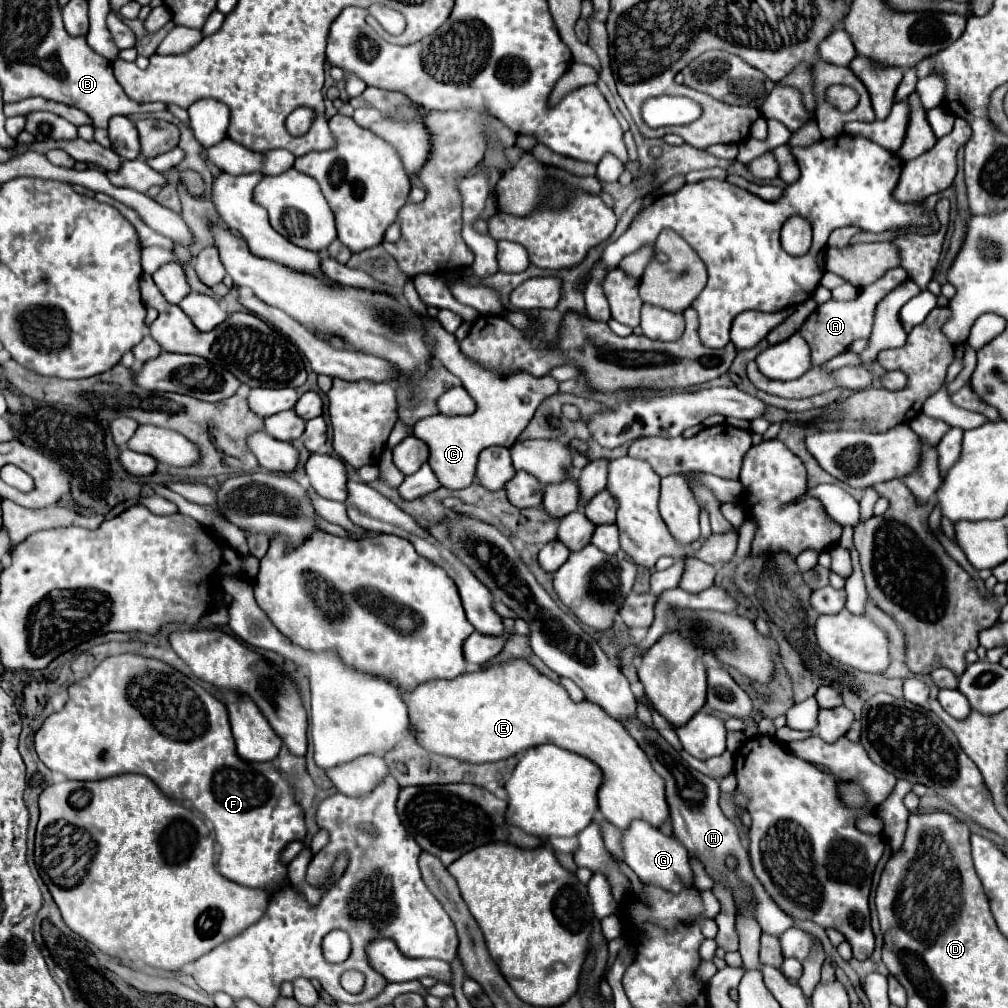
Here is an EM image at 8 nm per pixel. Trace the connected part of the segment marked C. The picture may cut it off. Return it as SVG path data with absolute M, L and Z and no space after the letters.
M429 319L425 321L427 329L427 341L437 345L435 359L443 363L453 375L461 379L469 395L477 403L477 411L471 415L455 415L455 417L443 417L441 413L433 417L425 417L415 423L413 435L423 439L429 449L429 465L433 467L435 475L439 477L439 483L449 489L465 489L475 479L475 465L479 459L479 453L491 445L511 447L521 431L529 425L535 409L541 405L543 399L551 397L557 391L557 383L551 375L545 377L531 377L527 371L515 371L515 373L497 373L493 369L485 369L479 363L467 361L459 349L459 341L455 335L447 333L439 323L433 323Z

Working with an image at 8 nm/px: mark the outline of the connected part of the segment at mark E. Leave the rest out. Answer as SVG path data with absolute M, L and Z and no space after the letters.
M523 659L507 661L487 671L463 673L453 681L423 683L413 693L403 693L403 699L409 705L409 715L415 731L419 733L419 743L431 753L457 757L469 763L487 763L519 755L525 749L537 747L541 743L555 743L567 751L591 759L603 769L603 789L599 789L599 811L615 827L627 829L635 819L643 819L649 825L659 827L669 817L663 779L651 769L647 755L639 749L637 741L629 737L627 729L623 729L623 725L619 725L619 721L615 721L613 717L609 717L599 705L591 701L571 701L571 697L559 683L537 673L535 667L531 669L531 665Z

